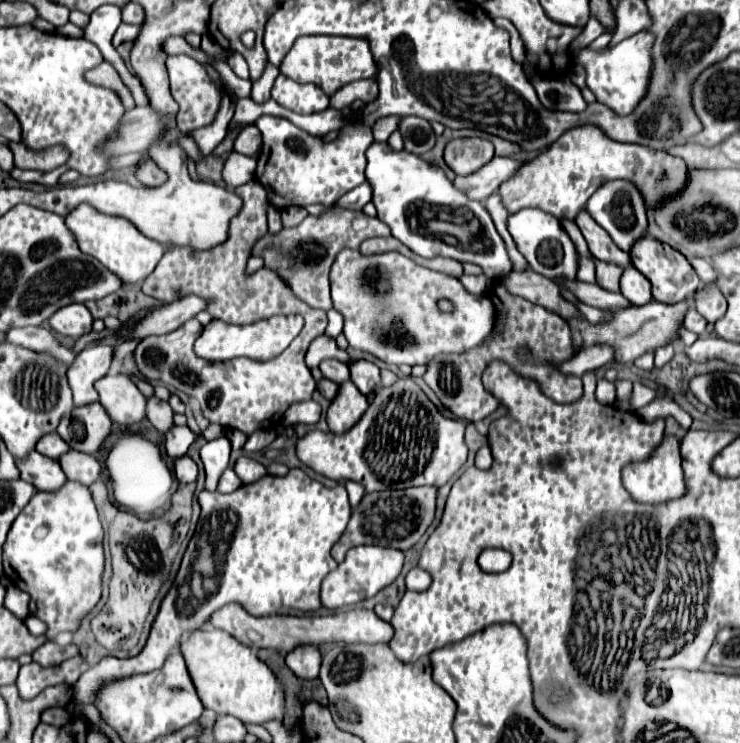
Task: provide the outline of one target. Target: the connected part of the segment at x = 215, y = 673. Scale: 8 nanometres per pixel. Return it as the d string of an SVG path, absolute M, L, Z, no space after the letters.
M198 628L180 642L180 652L186 660L186 668L196 686L196 692L204 708L214 710L218 716L230 714L242 722L264 724L272 718L282 720L284 696L280 684L274 680L270 668L258 660L258 656L218 628Z

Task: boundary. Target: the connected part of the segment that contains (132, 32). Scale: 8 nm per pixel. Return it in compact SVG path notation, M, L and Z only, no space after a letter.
M121 23L120 28L116 30L116 33L113 36L112 44L114 47L120 46L124 42L135 40L136 36L140 33L142 25L132 25Z

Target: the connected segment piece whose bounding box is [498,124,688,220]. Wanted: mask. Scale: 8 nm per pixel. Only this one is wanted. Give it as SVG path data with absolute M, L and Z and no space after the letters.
M584 124L570 128L556 142L548 146L548 150L540 152L536 158L524 162L500 188L502 202L510 214L534 206L544 212L550 212L556 218L574 220L580 208L586 206L588 198L600 188L600 184L616 178L626 178L634 182L646 206L652 208L660 204L664 196L672 196L686 182L688 168L684 160L668 154L656 152L652 148L644 148L640 144L624 144L608 138L598 126Z

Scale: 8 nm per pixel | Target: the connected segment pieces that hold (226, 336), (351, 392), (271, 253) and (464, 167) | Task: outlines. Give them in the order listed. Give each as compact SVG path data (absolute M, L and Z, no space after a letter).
M278 315L254 322L254 324L246 324L246 326L212 320L208 326L204 326L202 336L196 340L194 352L206 360L230 360L230 358L238 358L238 356L246 356L252 360L270 360L288 348L288 344L296 338L296 334L302 330L303 325L304 320L299 315Z
M350 380L342 382L338 386L336 398L330 402L330 408L326 412L330 430L336 434L346 432L348 428L352 428L352 424L356 424L356 420L360 420L366 408L368 408L366 396L360 394L360 390Z
M332 206L320 216L308 216L298 228L280 230L276 236L266 234L256 242L252 254L262 256L266 268L276 270L300 300L306 300L306 304L310 304L312 308L330 310L332 300L328 274L334 258L342 248L358 248L364 238L374 236L390 236L390 228L378 218L366 216L364 212Z
M456 138L450 140L444 148L444 160L448 168L458 174L470 174L482 168L494 158L494 146L486 138Z

